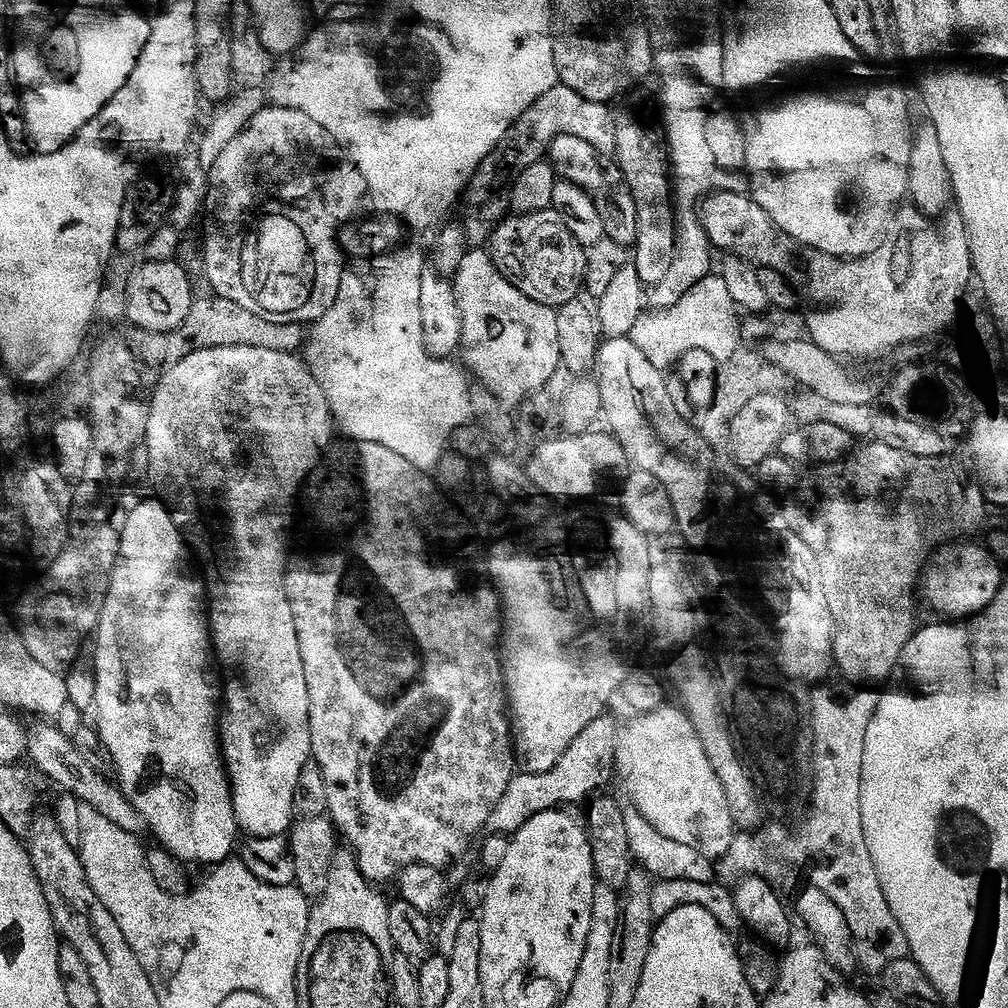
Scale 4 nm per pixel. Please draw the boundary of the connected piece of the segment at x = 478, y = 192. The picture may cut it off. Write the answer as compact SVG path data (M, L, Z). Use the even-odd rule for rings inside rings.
M556 83L546 90L506 130L506 134L478 162L474 174L468 179L468 184L462 193L462 205L464 204L464 222L462 229L464 239L469 245L480 246L487 241L488 235L492 233L492 227L505 215L508 208L508 190L511 188L514 178L526 170L535 160L545 155L549 142L558 138L558 134L574 134L574 138L582 138L594 150L601 154L612 154L616 151L614 142L614 130L616 121L614 112L611 112L608 104L599 104L593 100L582 98L570 86Z

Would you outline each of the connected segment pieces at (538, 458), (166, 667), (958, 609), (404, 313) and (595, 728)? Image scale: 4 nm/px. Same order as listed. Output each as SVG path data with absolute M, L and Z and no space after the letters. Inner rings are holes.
M589 430L559 435L534 445L528 460L523 461L530 482L538 486L545 498L576 500L579 496L592 496L607 480L619 481L629 467L622 446L610 434L599 436L596 430Z
M142 498L126 511L117 561L114 562L113 573L110 574L109 589L106 591L100 620L94 631L96 649L92 652L92 668L96 671L96 728L100 731L100 740L104 743L113 766L116 767L115 783L130 802L130 806L134 806L134 810L144 819L145 829L156 835L156 840L160 843L159 847L168 855L175 856L177 860L187 862L189 865L192 863L215 866L221 860L229 859L233 855L234 845L237 843L238 825L232 809L232 789L224 767L218 735L218 676L217 673L216 676L212 673L214 652L210 647L206 588L197 569L196 572L192 569L193 557L190 555L189 545L185 541L184 533L174 522L167 503L159 498L151 499Z
M952 542L932 553L922 569L918 581L918 592L924 595L924 600L936 612L941 612L944 618L971 618L980 612L996 596L1002 579L1001 565L991 556L987 548L979 544L964 544L968 542Z
M400 251L377 257L373 263L376 264L372 268L373 272L363 272L360 268L345 269L333 305L326 310L324 316L318 317L307 329L302 345L302 359L304 365L310 370L310 374L314 374L314 382L318 382L318 386L322 386L322 394L326 394L326 406L330 406L333 425L338 429L341 437L349 440L378 442L378 446L386 446L389 450L394 450L394 454L402 454L402 458L406 458L406 462L410 462L414 467L421 470L432 470L439 464L441 456L449 447L452 431L472 420L470 394L468 393L470 380L459 363L451 364L453 362L451 359L432 356L422 346L422 326L418 323L418 301L419 283L426 262L421 253L418 255Z
M608 715L595 716L582 730L582 734L578 734L578 738L570 742L562 758L558 758L558 762L554 762L550 770L512 775L506 790L502 790L502 798L498 798L494 810L490 810L487 831L492 834L511 834L530 818L534 818L534 814L568 806L564 804L583 805L599 793L596 792L599 788L606 787L608 779L611 781L614 776L618 731L615 718Z

